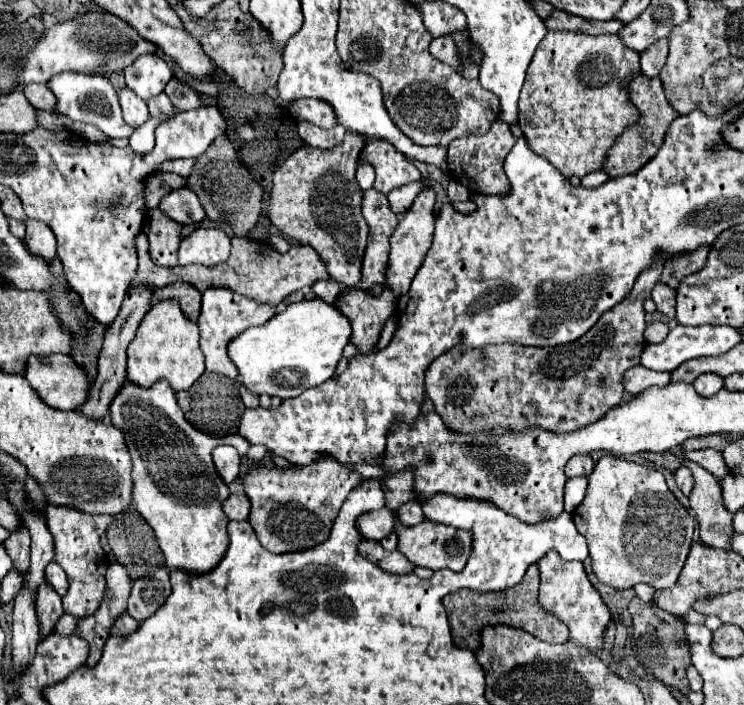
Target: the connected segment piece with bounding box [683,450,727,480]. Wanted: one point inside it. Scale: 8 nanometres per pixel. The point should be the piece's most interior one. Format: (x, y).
(712, 460)

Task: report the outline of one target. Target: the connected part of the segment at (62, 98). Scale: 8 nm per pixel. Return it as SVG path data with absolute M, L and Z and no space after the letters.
M61 72L61 74L55 74L47 82L47 86L57 98L55 114L63 114L75 122L93 124L109 138L129 138L133 134L133 128L127 126L121 116L117 92L107 76L87 76L85 72Z

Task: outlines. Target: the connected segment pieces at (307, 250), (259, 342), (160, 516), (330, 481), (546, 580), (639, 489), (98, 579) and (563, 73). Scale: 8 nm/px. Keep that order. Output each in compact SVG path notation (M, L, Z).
M139 232L135 238L137 254L139 254L139 270L135 276L135 284L149 284L155 288L167 286L171 282L183 280L193 284L197 290L207 290L207 288L231 288L237 294L243 294L259 304L271 304L271 306L281 306L285 298L301 288L313 286L317 280L329 280L329 272L319 258L319 254L311 246L303 244L293 244L289 252L279 254L271 244L267 242L257 242L249 238L233 238L231 240L231 256L227 262L217 264L217 266L201 266L201 264L191 264L191 266L175 266L175 268L161 268L151 262L149 255L149 242L145 232Z
M315 298L289 304L265 324L243 330L231 340L227 354L239 372L239 380L251 394L269 394L285 400L329 380L349 336L349 320L335 306Z
M125 380L123 388L119 388L115 400L111 402L109 414L111 422L123 432L127 448L131 452L133 500L137 504L139 514L155 530L159 548L163 550L165 556L165 564L169 568L181 568L195 574L209 572L209 568L215 568L219 564L229 546L229 536L225 530L229 518L223 514L221 502L231 494L211 462L211 450L215 446L231 445L244 456L251 447L250 443L238 433L227 435L225 438L213 438L193 428L185 420L175 400L175 392L169 388L167 380L157 380L151 388L139 388L139 384L131 384L129 380Z
M319 454L309 466L255 466L243 478L243 488L251 502L249 522L261 546L275 554L313 548L327 540L343 502L357 484L363 484L363 476L329 454Z
M557 552L545 554L539 562L541 570L541 590L539 590L539 604L545 612L551 612L569 628L569 642L579 644L579 648L587 648L599 656L605 650L605 630L611 622L611 614L607 604L601 600L597 588L589 582L587 572L581 562L561 562Z
M605 454L595 464L589 476L587 494L573 512L573 522L577 530L587 538L589 554L593 560L593 572L603 584L613 588L633 588L635 584L645 582L657 590L675 586L693 542L695 524L689 510L683 508L675 494L667 488L665 476L657 468L629 462L611 454Z
M53 504L47 506L45 512L47 528L55 542L55 560L69 578L69 590L63 596L63 608L75 618L89 616L99 608L105 594L105 570L109 566L109 560L99 544L99 538L111 524L111 516L85 514L77 508L59 508Z
M547 32L527 68L519 98L519 128L529 148L549 160L565 178L583 178L603 170L615 138L639 120L639 110L627 92L627 84L637 74L641 74L639 52L627 48L619 36Z

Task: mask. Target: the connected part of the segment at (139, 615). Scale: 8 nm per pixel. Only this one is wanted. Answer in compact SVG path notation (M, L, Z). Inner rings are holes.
M157 570L151 576L143 576L137 578L133 582L133 590L129 596L129 604L127 604L127 612L143 622L145 618L149 618L163 602L165 598L171 594L171 586L169 586L169 574L167 570Z

